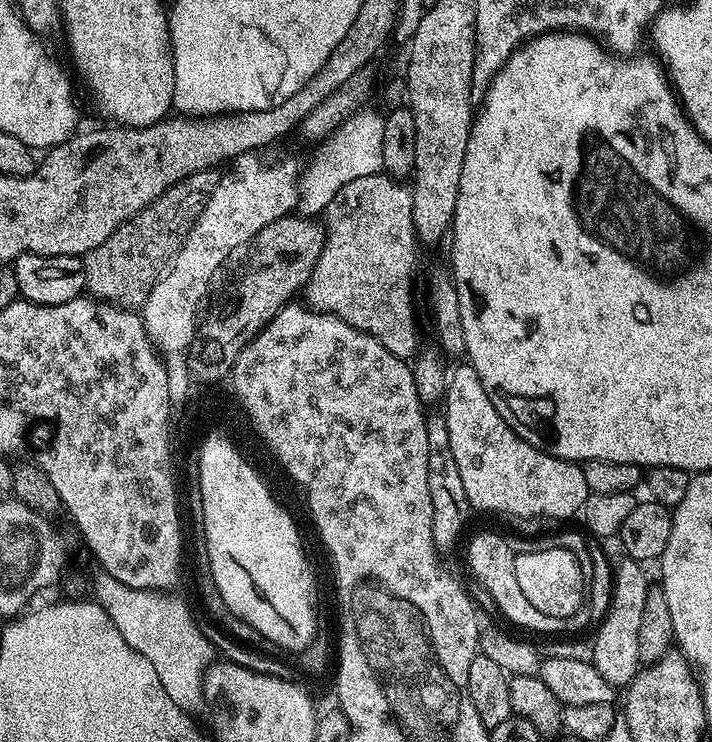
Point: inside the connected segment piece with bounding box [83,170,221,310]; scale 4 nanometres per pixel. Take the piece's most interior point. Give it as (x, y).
(122, 271)

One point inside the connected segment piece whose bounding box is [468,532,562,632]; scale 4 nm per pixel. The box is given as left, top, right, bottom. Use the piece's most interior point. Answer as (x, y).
(491, 561)

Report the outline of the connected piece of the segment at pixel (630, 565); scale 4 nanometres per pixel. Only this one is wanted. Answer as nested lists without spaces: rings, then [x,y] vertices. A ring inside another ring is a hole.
[[[621,559],[616,568],[616,577],[612,584],[612,601],[608,604],[608,613],[596,632],[591,637],[593,646],[592,665],[606,678],[606,682],[617,686],[627,686],[640,671],[642,665],[638,658],[638,630],[642,626],[642,610],[646,610],[646,598],[650,591],[648,576],[644,573],[645,565],[639,560]]]

